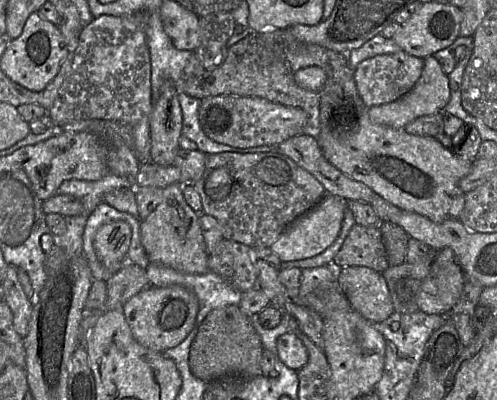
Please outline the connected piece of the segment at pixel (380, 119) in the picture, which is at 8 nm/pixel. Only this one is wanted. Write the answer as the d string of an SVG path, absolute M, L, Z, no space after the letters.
M433 55L423 60L422 74L408 93L393 102L368 107L367 114L371 122L393 128L403 128L418 117L443 112L443 108L450 99L448 75L443 72L440 63Z

